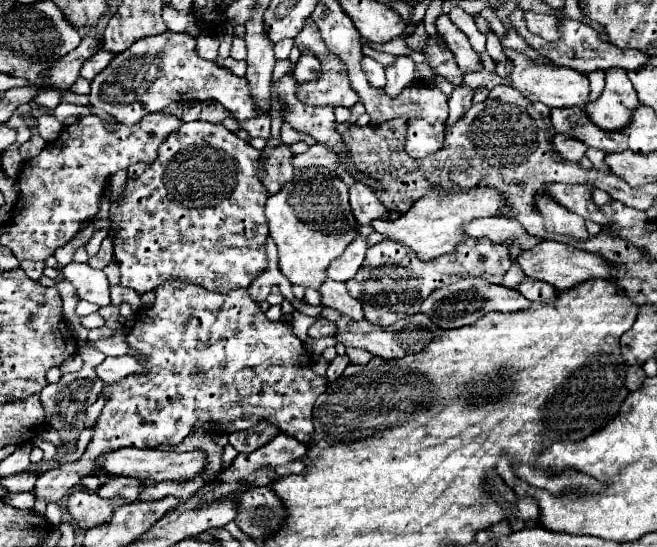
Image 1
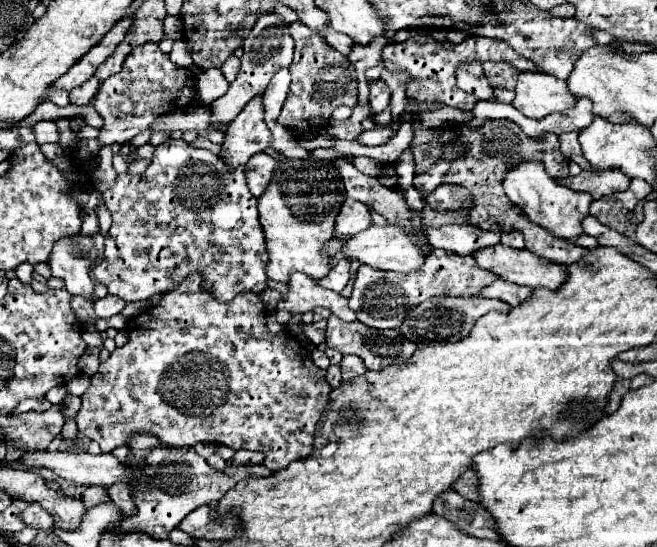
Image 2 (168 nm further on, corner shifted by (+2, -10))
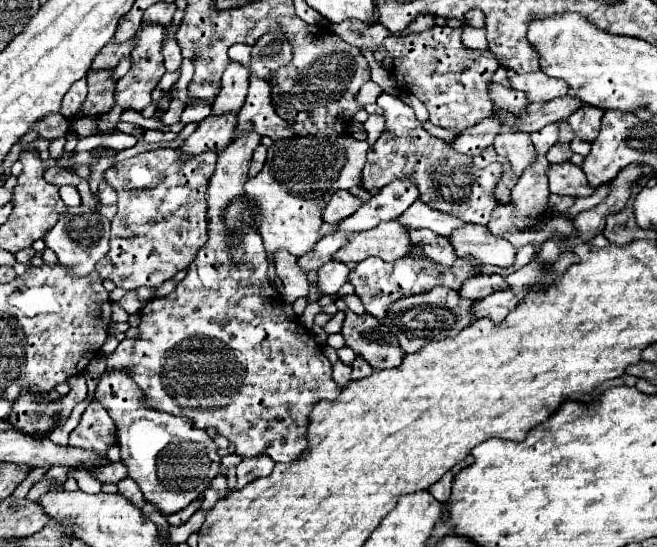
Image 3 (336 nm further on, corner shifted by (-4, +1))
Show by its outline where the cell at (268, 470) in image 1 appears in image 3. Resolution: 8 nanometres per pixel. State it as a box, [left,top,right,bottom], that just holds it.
[94,372,220,516]

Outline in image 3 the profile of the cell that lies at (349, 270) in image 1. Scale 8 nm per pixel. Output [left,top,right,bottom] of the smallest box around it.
[318,260,348,296]

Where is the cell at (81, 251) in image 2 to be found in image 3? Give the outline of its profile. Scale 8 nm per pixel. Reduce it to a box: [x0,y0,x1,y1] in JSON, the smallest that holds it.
[44,208,110,276]

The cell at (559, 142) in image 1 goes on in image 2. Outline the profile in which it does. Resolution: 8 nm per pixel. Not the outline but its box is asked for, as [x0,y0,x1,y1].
[560,131,582,157]

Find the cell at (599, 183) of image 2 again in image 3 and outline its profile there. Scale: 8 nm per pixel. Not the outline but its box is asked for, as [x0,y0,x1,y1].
[548,162,592,196]

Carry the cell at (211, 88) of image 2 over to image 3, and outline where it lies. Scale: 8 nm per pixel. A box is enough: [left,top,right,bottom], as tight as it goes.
[182,98,212,124]

